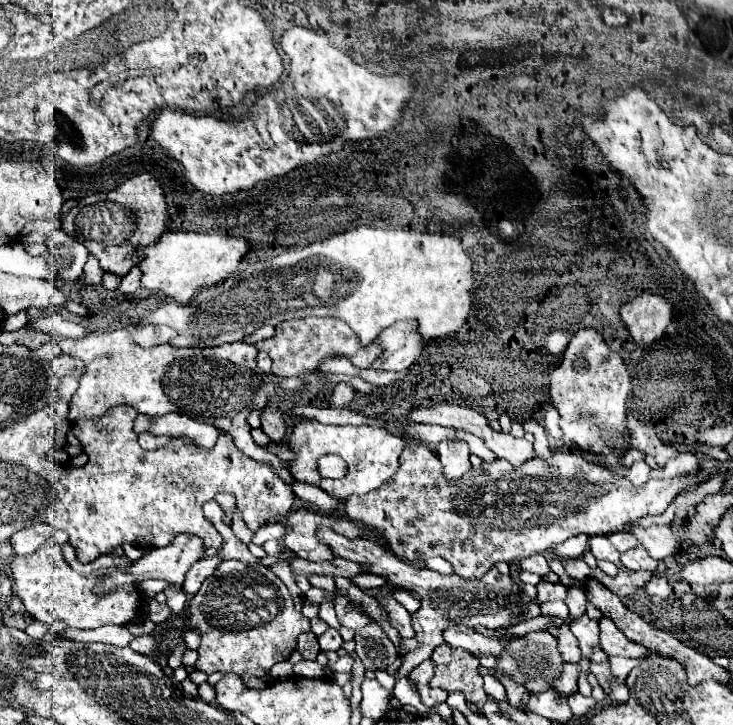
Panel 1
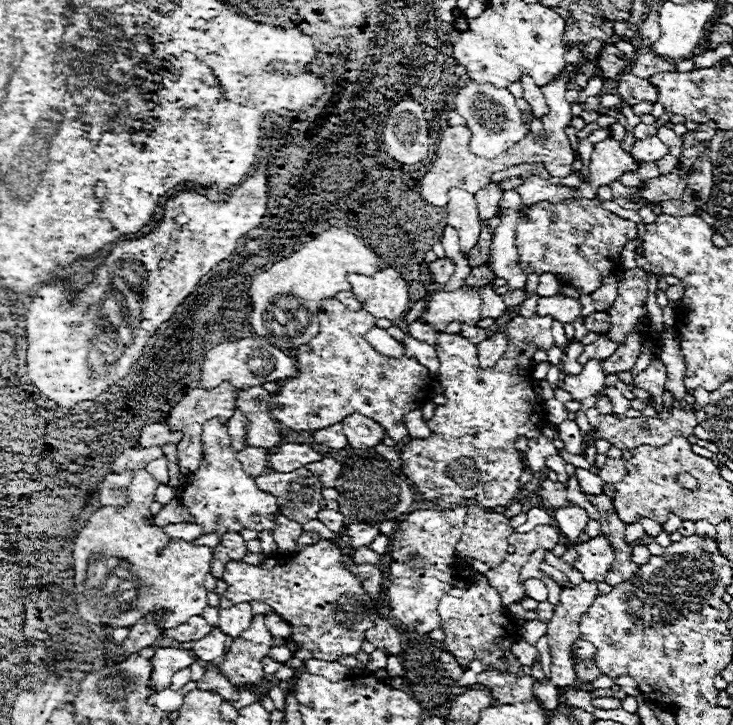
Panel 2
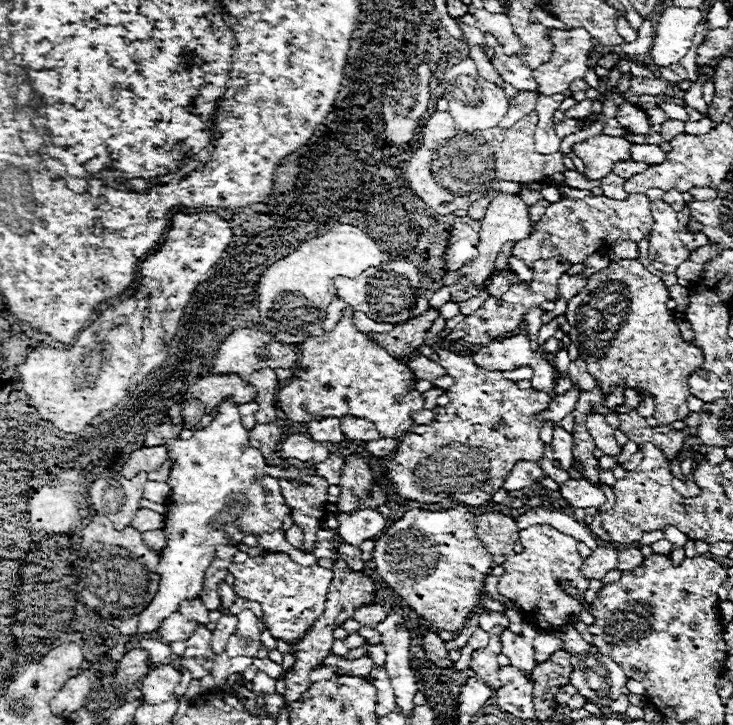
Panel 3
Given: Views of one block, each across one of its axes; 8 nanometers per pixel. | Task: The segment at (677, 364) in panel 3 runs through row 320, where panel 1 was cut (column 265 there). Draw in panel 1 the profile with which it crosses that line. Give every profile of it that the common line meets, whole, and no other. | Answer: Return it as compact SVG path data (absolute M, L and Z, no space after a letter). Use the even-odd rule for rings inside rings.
M224 560L216 572L204 580L202 588L190 600L190 626L200 632L200 648L198 648L198 662L194 664L196 670L214 674L248 674L264 678L270 668L282 660L288 660L290 654L296 650L296 638L310 630L310 620L294 608L292 596L284 582L274 576L262 564L246 564L238 560Z

